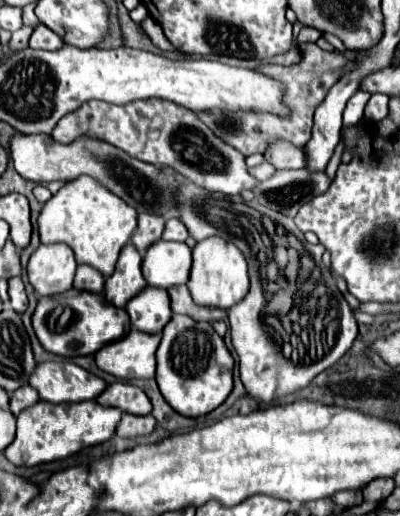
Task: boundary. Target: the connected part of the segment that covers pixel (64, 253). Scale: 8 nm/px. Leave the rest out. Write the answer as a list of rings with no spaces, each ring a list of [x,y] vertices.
[[[64,243],[40,245],[28,261],[28,281],[40,297],[72,289],[74,273],[74,251]]]

